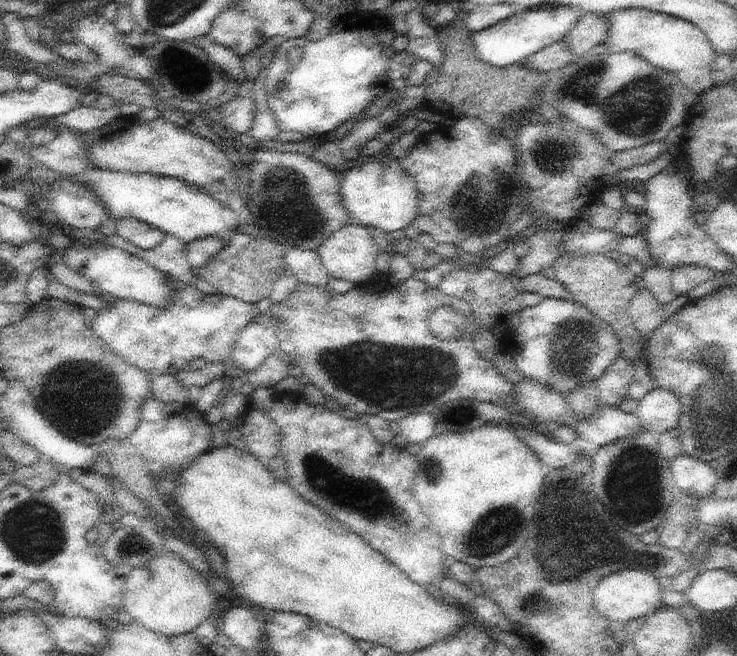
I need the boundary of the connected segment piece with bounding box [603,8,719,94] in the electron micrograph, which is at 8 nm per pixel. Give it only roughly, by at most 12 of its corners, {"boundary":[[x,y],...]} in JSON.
{"boundary":[[611,12],[607,54],[635,52],[693,94],[719,56],[671,14]]}

